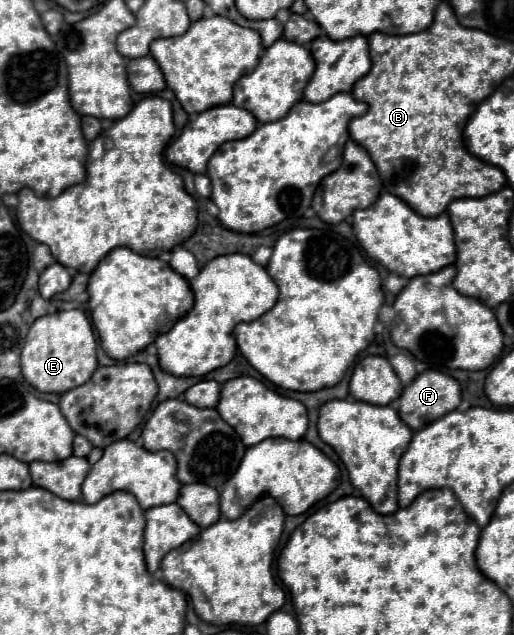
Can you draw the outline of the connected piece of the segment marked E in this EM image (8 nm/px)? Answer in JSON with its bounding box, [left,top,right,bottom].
[21,310,97,394]

